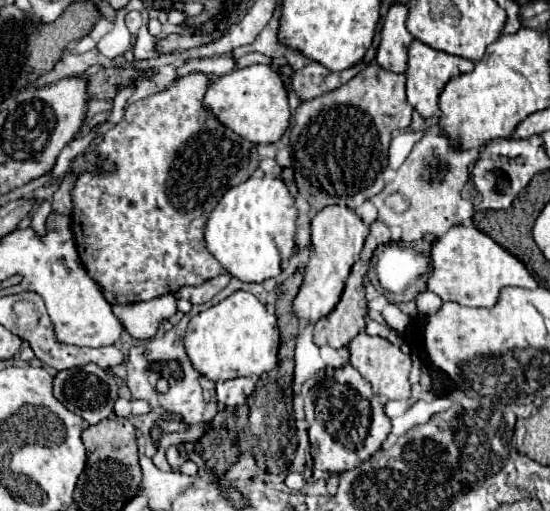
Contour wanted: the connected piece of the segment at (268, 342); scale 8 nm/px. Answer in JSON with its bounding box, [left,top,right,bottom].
[185,291,279,381]

